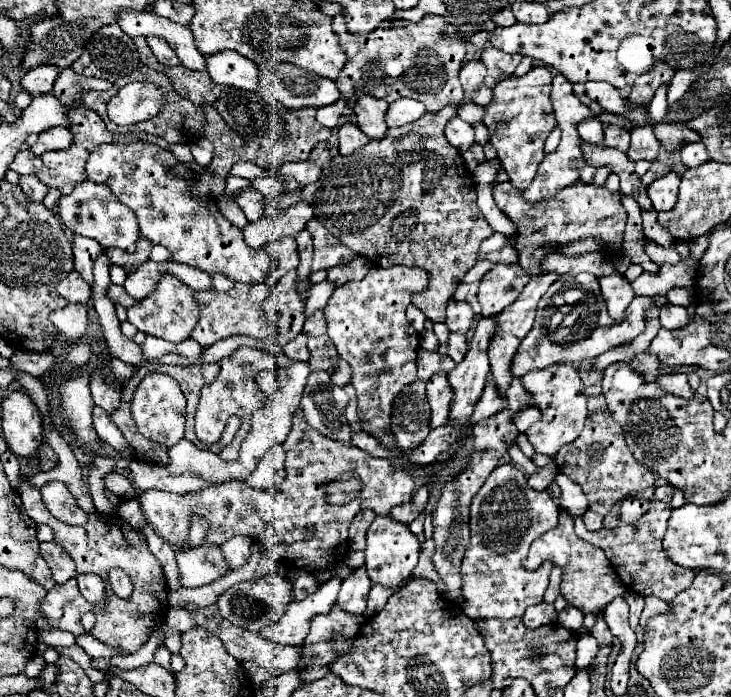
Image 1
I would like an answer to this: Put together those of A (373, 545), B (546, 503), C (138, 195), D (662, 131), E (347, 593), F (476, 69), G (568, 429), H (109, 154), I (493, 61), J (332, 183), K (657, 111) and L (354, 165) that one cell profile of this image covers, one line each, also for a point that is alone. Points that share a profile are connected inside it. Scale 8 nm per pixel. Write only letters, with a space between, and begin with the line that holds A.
A
B
C H
D
E
F
G
I
J L
K

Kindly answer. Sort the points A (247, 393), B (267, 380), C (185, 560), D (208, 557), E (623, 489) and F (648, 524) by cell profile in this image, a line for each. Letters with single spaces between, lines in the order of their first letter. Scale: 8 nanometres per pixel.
A
B
C D
E
F

